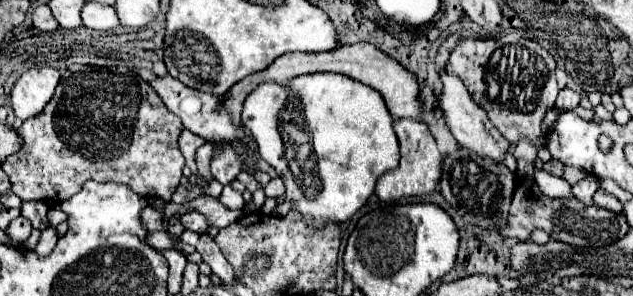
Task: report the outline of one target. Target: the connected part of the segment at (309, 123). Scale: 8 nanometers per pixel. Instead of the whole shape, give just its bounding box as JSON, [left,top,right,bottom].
[241,73,399,229]

